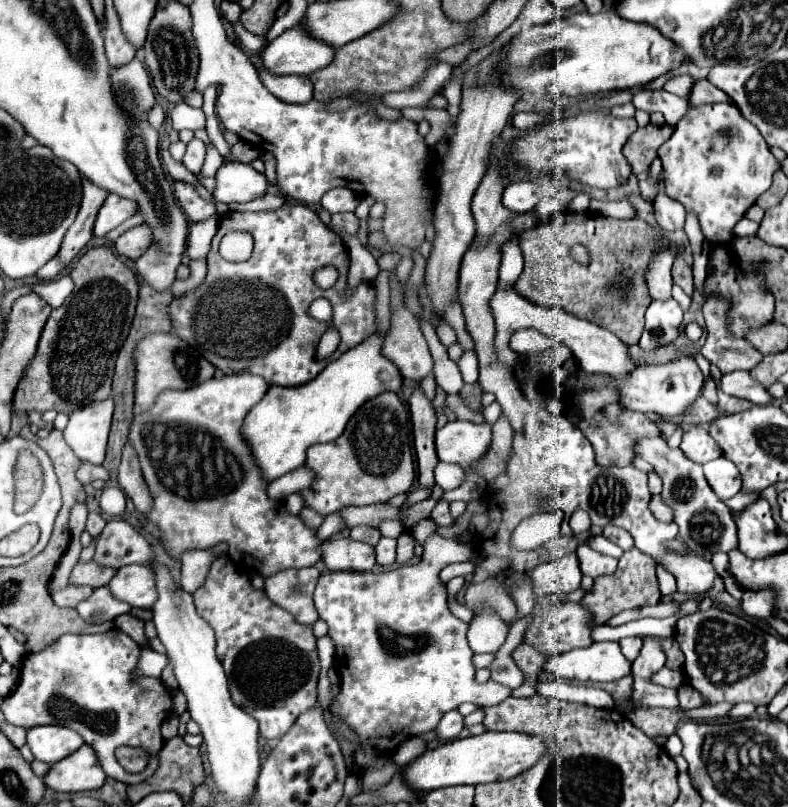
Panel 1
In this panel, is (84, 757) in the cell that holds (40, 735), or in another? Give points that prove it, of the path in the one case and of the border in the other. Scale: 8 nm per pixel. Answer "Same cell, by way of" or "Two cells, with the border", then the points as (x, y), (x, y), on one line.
Two cells, with the border (50, 765), (70, 756), (85, 744)

